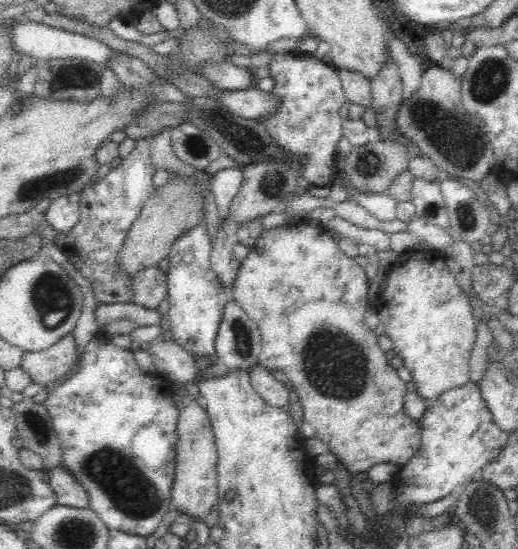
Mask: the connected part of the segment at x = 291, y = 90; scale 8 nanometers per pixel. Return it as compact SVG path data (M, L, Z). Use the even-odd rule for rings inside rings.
M284 53L273 56L270 67L271 75L276 79L273 94L281 98L283 106L276 114L272 114L268 119L257 119L267 128L270 137L278 146L288 149L288 153L296 162L300 162L297 170L299 175L306 178L310 185L330 186L337 172L337 145L343 135L343 120L340 118L342 105L347 102L338 69L329 63L327 59L318 60L314 55L302 53Z

